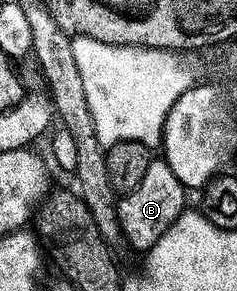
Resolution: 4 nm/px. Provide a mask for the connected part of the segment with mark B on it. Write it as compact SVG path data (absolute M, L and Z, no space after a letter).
M152 160L145 179L137 191L126 194L119 202L119 222L123 228L124 242L135 249L151 250L161 238L170 231L181 214L188 212L187 196L189 190L184 186L167 160Z

